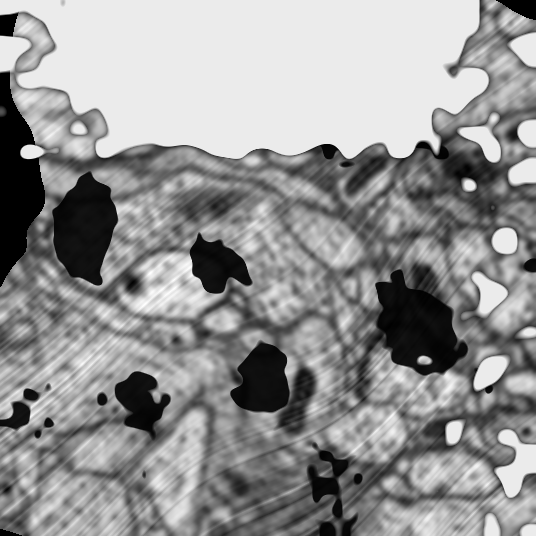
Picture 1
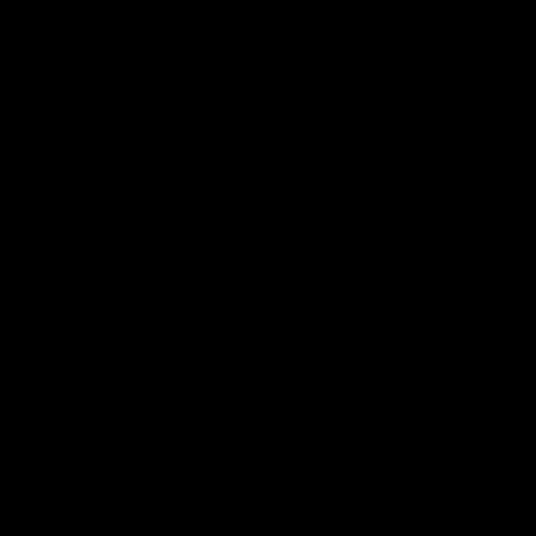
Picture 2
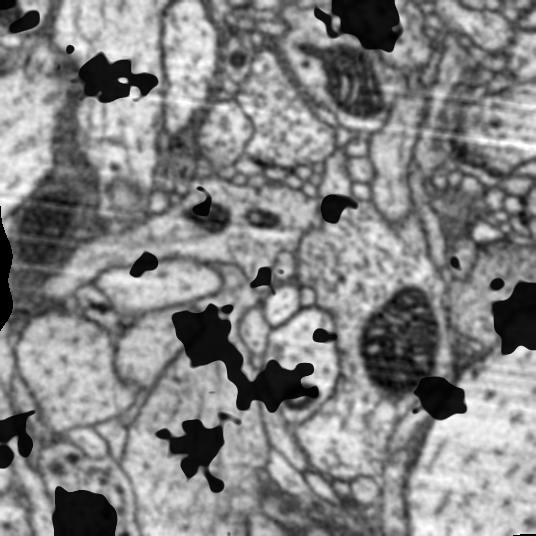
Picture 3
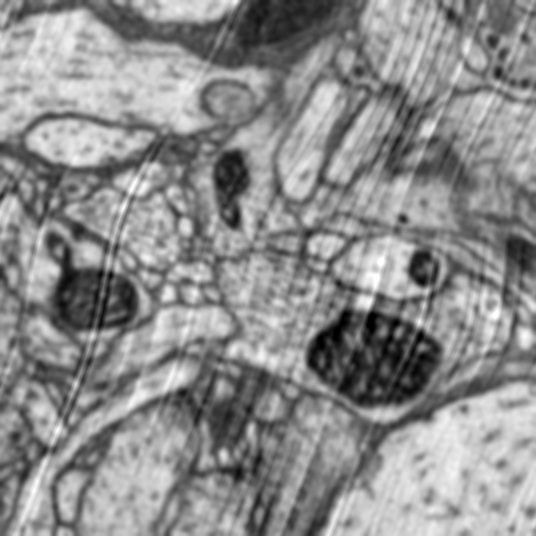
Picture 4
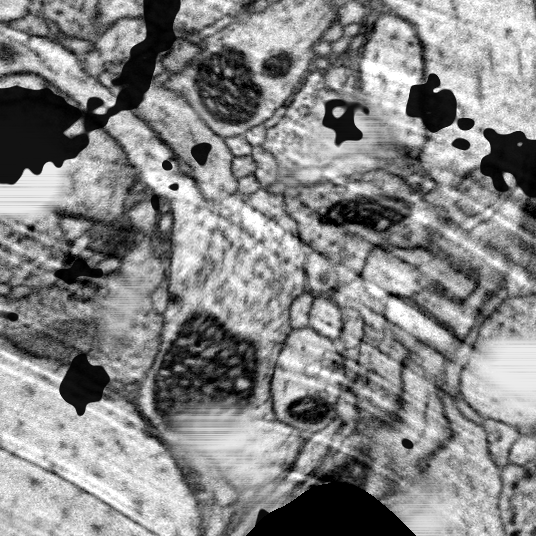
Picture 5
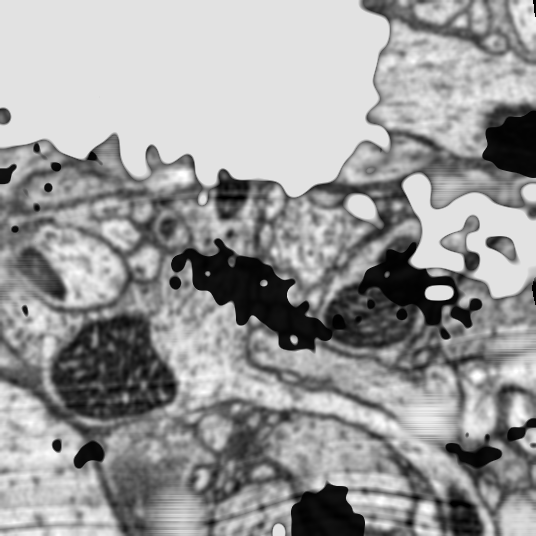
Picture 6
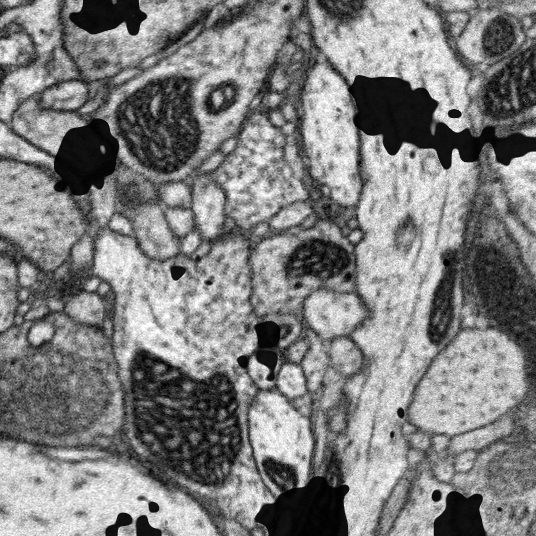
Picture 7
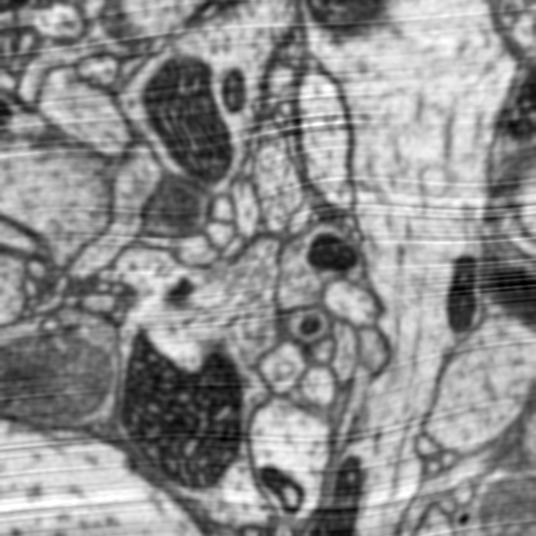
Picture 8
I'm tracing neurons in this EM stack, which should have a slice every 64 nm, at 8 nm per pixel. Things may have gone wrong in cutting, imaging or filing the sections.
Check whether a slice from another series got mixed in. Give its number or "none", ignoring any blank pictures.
none

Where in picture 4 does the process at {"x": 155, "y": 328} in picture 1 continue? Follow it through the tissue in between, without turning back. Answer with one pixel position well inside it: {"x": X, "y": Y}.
{"x": 343, "y": 225}

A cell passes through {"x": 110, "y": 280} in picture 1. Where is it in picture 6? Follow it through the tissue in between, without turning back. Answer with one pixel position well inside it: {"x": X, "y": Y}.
{"x": 155, "y": 357}

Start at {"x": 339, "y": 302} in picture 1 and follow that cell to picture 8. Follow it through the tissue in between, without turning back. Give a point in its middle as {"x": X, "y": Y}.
{"x": 243, "y": 196}

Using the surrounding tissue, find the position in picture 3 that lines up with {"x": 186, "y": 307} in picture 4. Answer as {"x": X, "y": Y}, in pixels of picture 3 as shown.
{"x": 370, "y": 160}

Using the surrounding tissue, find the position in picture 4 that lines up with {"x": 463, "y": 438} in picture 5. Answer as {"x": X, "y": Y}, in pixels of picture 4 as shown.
{"x": 454, "y": 118}

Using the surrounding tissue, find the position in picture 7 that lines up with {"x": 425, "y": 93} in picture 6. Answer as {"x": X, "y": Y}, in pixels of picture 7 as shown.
{"x": 388, "y": 60}

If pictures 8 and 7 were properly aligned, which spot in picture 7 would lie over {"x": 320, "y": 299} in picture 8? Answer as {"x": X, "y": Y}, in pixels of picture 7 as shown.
{"x": 297, "y": 303}

